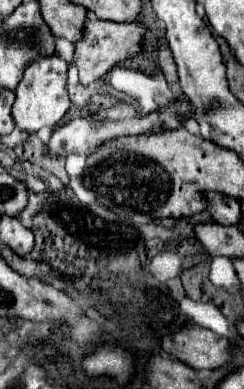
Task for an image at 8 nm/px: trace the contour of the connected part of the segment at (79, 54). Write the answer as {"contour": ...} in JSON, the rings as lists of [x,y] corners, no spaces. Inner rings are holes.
{"contour":[[[88,20],[84,26],[84,36],[76,44],[76,54],[74,54],[74,64],[80,70],[80,84],[88,86],[90,82],[106,76],[116,64],[136,56],[142,52],[144,40],[146,40],[148,28],[144,24],[118,24],[118,22],[108,22],[108,20]]]}

